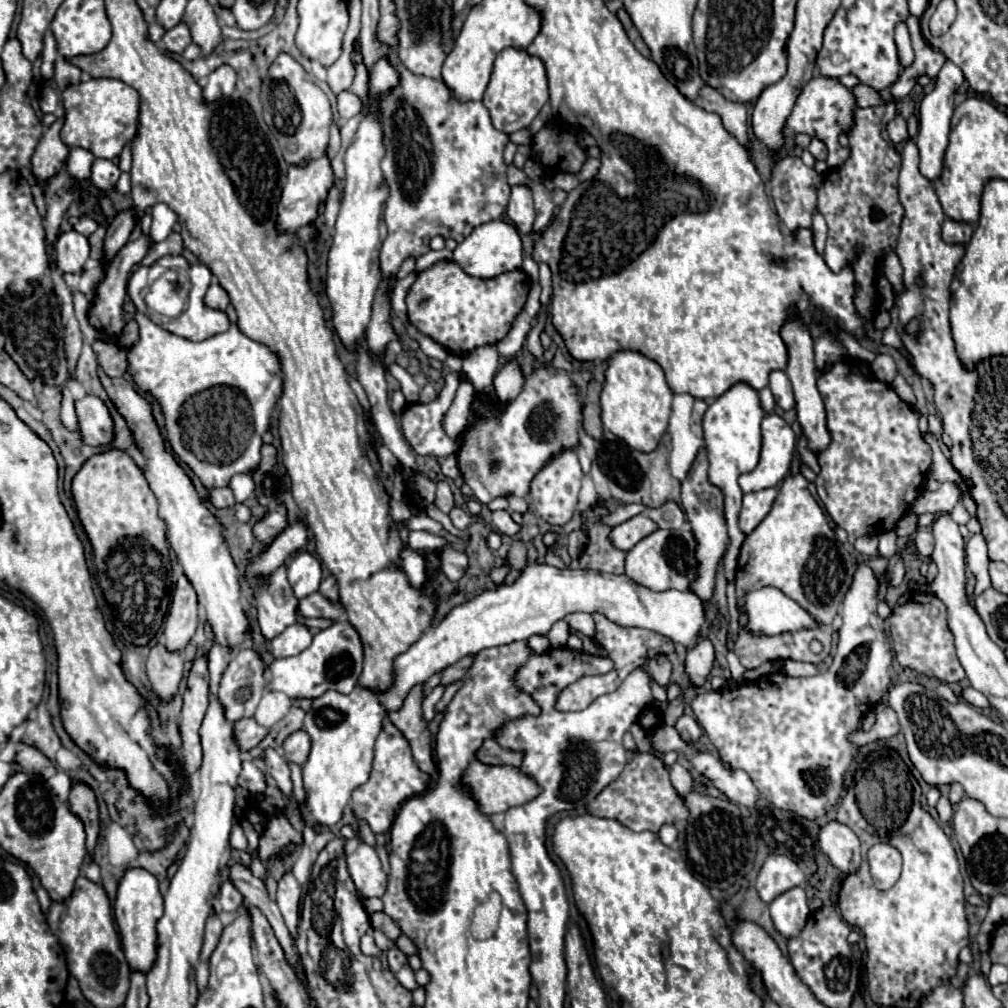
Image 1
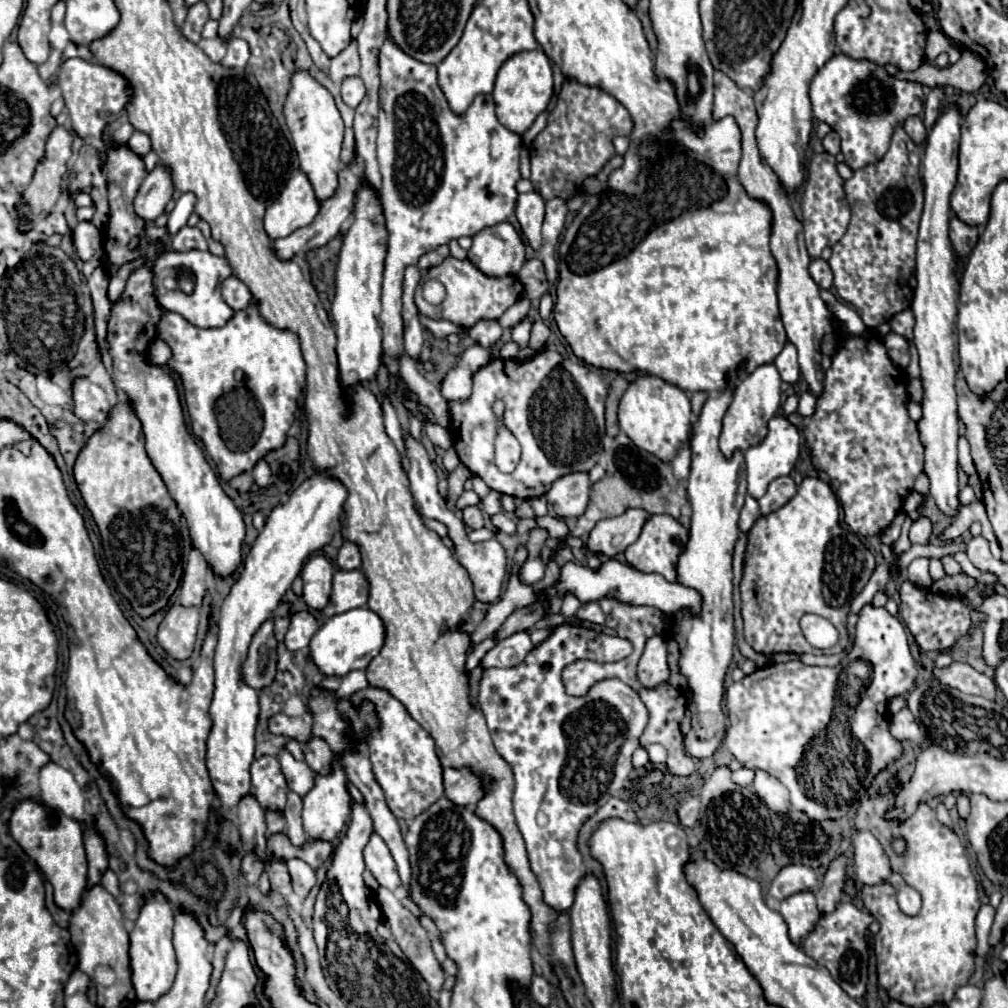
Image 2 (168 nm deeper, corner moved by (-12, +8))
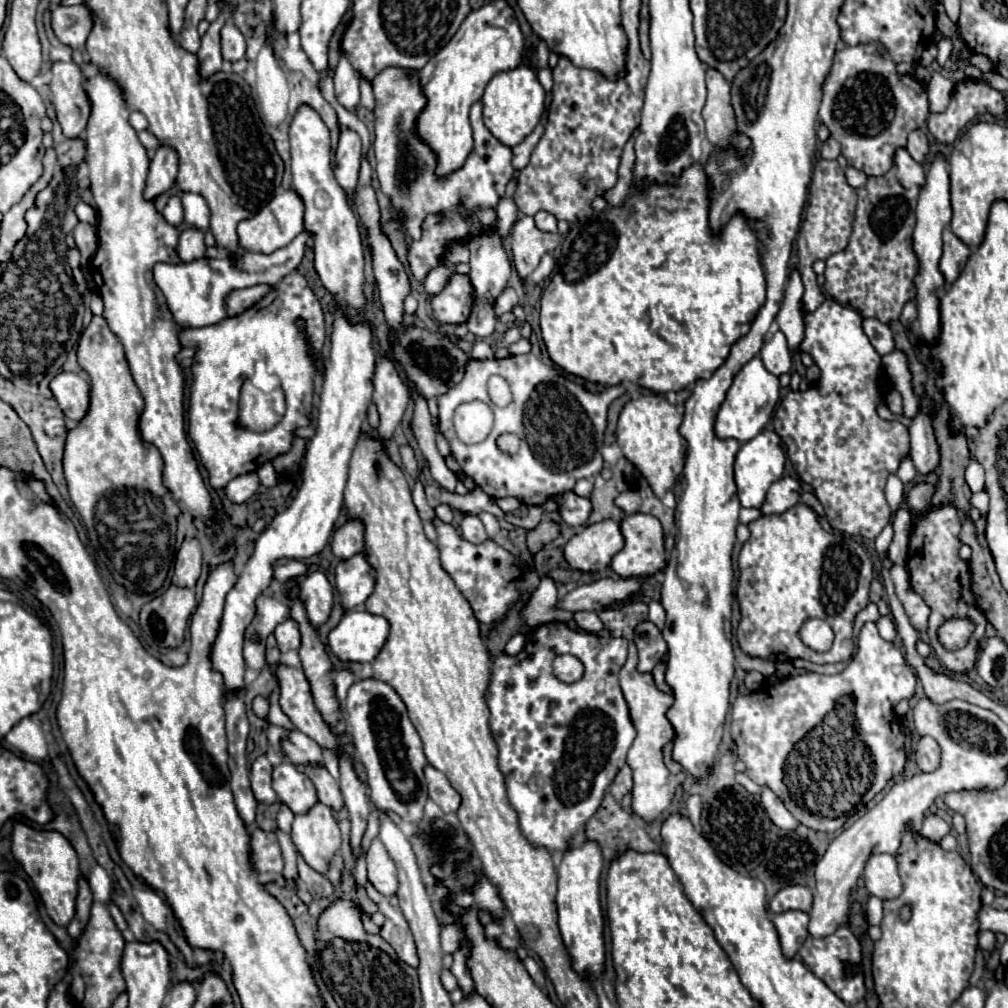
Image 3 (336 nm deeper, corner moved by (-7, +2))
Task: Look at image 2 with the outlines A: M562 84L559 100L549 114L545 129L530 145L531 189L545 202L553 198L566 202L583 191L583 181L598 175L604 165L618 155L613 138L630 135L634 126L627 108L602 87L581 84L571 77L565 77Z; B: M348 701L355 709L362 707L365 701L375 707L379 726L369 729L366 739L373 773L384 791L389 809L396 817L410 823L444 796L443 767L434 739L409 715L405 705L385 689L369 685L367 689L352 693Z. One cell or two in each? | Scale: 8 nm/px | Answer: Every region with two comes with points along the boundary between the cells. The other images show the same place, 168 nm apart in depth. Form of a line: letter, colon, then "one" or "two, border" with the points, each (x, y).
A: one
B: one

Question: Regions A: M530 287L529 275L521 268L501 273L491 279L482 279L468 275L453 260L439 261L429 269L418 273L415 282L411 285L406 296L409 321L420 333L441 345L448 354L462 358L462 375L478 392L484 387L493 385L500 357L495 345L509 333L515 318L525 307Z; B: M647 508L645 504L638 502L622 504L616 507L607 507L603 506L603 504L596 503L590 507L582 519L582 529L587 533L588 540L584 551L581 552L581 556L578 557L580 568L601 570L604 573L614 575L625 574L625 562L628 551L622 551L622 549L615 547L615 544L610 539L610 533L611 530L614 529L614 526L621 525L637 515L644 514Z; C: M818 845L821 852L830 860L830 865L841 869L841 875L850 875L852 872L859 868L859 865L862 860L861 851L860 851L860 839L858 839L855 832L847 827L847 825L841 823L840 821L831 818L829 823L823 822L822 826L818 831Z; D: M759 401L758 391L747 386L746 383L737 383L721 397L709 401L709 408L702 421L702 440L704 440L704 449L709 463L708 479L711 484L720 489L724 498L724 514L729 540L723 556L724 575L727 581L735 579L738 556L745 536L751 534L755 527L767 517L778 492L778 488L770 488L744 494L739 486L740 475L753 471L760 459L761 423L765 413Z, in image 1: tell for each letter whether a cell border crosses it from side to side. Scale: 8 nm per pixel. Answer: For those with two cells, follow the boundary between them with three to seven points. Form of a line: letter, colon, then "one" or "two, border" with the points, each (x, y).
A: two, border (494, 346), (479, 346), (462, 358)
B: two, border (611, 507), (611, 511), (601, 519), (613, 526)
C: one
D: two, border (743, 493), (741, 508), (737, 515), (737, 526), (745, 535)

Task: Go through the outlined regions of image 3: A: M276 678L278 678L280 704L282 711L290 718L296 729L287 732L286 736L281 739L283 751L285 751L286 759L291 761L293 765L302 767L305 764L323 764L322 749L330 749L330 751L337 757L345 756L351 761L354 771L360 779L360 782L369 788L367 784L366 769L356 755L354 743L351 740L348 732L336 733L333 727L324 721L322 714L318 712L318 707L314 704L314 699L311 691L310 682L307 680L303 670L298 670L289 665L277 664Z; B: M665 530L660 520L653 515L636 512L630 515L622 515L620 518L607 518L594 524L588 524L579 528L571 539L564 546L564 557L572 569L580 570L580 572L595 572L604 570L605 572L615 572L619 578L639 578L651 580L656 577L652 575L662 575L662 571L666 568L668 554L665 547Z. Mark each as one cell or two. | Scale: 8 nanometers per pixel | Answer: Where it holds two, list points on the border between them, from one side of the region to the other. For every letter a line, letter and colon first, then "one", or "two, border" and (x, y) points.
A: two, border (296, 729), (301, 730), (321, 749)
B: two, border (620, 518), (619, 529), (624, 544), (611, 559), (610, 568)

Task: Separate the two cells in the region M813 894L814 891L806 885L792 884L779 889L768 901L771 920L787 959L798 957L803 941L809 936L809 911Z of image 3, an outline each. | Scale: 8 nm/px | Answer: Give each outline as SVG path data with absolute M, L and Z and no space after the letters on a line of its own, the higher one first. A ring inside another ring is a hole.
M792 884L782 887L768 901L770 914L789 910L800 910L809 913L813 904L814 891L806 885Z
M800 910L783 911L770 914L772 923L776 926L783 955L787 959L798 957L803 941L809 936L809 913Z

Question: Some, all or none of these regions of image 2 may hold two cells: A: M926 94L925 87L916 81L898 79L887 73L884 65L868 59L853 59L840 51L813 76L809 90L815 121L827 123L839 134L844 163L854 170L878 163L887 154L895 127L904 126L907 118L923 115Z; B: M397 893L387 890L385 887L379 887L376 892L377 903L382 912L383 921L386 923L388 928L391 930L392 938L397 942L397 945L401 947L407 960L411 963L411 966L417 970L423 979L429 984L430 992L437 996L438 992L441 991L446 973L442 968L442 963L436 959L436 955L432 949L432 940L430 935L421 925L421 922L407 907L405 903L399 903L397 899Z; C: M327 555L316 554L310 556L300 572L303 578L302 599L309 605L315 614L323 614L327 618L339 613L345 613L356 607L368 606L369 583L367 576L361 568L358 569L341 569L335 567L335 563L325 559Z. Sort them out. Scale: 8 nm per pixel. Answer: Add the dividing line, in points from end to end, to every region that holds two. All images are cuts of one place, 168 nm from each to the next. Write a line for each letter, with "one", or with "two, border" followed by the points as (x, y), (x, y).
A: one
B: one
C: two, border (335, 568), (331, 580), (329, 600), (321, 613)

